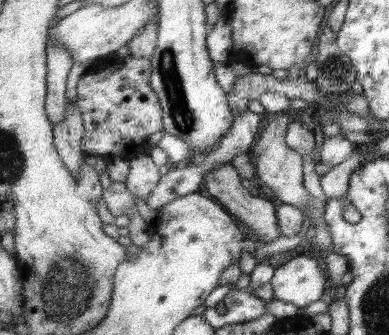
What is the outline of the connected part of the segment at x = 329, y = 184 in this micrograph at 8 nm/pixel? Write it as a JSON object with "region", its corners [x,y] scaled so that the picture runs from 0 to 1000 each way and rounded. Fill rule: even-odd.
{"region":[[[913,439],[892,478],[861,493],[846,513],[823,525],[825,561],[835,585],[843,594],[884,591],[892,579],[897,528],[938,478],[938,454],[923,439]]]}

